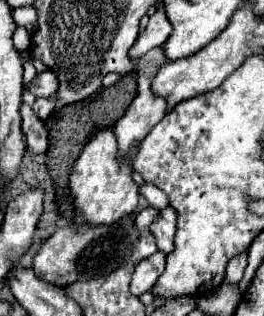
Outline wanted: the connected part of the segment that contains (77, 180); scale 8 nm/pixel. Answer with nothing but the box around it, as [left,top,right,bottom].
[70,126,140,224]

